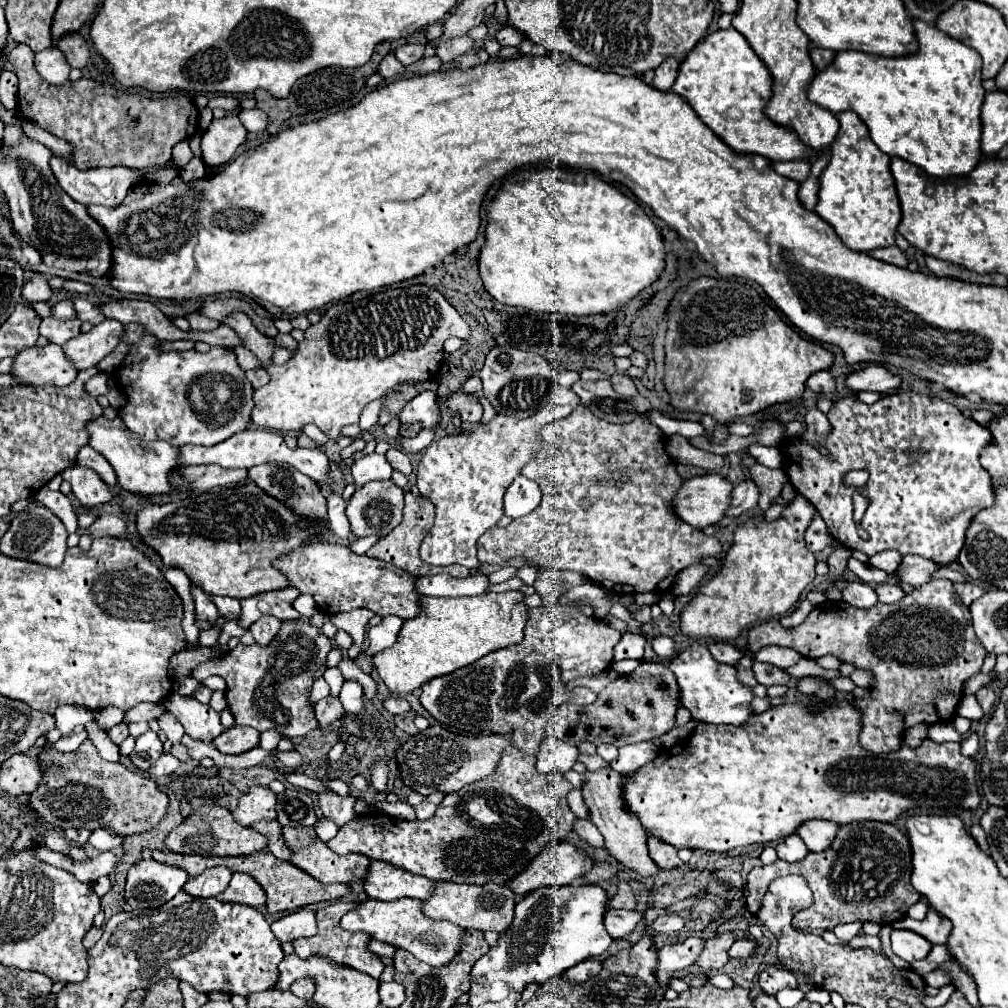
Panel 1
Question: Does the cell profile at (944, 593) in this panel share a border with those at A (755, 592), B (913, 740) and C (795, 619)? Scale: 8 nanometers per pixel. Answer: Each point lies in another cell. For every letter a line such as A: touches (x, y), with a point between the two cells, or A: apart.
A: touches (763, 621)
B: touches (914, 725)
C: touches (795, 625)

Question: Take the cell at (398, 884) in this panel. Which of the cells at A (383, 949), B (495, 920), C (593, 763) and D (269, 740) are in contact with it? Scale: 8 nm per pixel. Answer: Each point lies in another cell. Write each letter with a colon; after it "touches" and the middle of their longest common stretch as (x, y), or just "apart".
A: apart
B: touches (432, 894)
C: apart
D: apart

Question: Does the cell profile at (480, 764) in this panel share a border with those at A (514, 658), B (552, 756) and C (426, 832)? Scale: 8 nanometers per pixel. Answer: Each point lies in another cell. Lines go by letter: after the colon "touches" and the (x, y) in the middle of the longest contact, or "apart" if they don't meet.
A: touches (494, 733)
B: apart
C: touches (483, 779)

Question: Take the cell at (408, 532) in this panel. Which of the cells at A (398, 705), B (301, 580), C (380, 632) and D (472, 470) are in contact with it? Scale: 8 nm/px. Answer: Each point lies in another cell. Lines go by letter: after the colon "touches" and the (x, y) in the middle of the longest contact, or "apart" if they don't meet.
A: apart
B: touches (392, 564)
C: apart
D: touches (428, 533)

